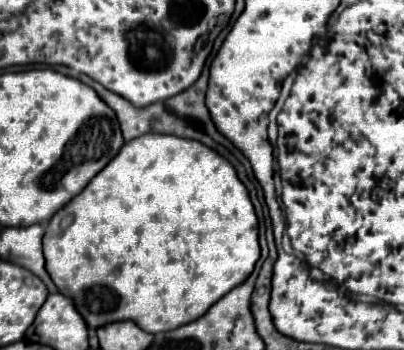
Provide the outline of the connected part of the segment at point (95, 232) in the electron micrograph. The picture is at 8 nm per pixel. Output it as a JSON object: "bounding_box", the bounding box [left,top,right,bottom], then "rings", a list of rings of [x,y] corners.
{"bounding_box":[43,134,259,334],"rings":[[[145,134],[141,138],[125,142],[119,154],[87,184],[87,188],[49,220],[49,226],[43,236],[43,254],[47,262],[47,272],[51,280],[55,282],[57,290],[73,300],[77,312],[83,316],[83,320],[87,322],[91,330],[103,328],[111,322],[131,320],[149,334],[161,334],[201,318],[219,298],[223,298],[229,290],[245,282],[245,278],[253,272],[255,262],[259,260],[257,216],[249,200],[247,188],[241,184],[233,166],[223,156],[215,154],[213,150],[205,148],[203,144],[195,140],[183,140],[177,136],[161,136],[161,134]]]}

